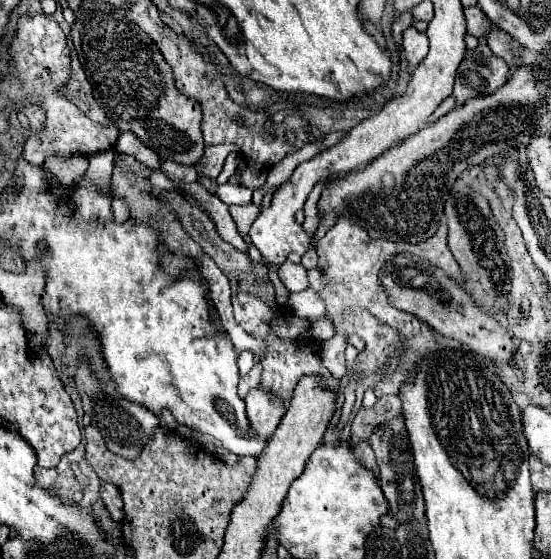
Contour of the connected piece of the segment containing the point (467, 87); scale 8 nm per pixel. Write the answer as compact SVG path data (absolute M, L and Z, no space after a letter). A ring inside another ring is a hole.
M480 43L476 49L466 51L454 83L454 97L458 105L466 99L490 95L500 89L510 77L510 67L504 59L492 55L486 43Z

